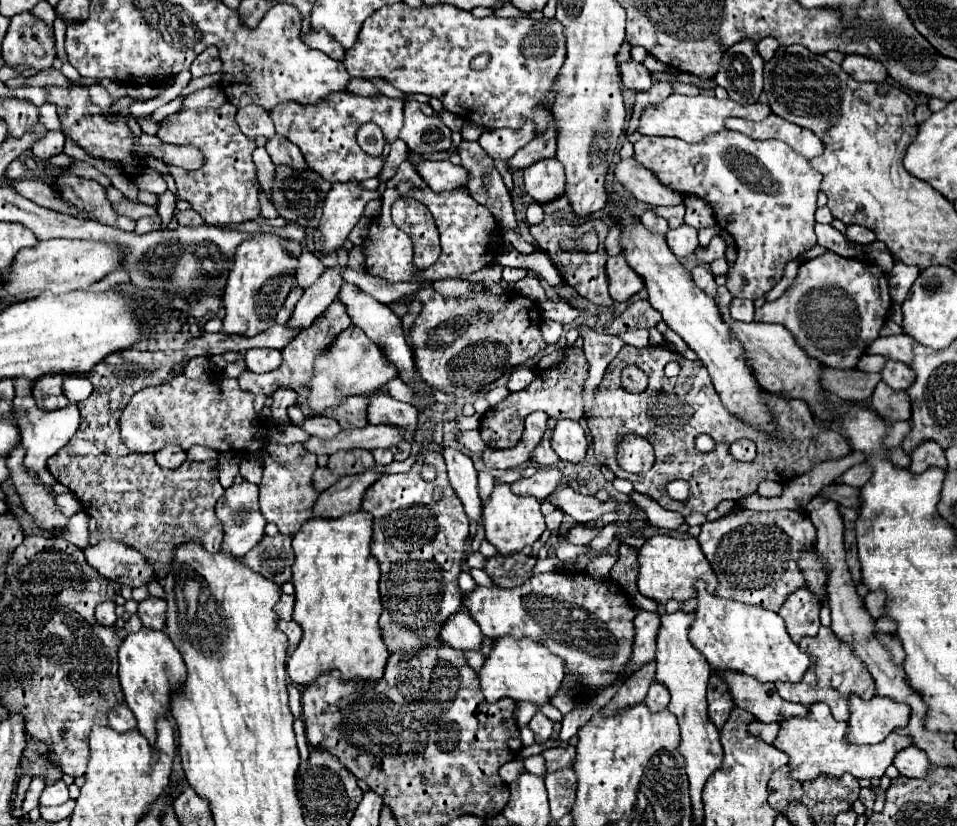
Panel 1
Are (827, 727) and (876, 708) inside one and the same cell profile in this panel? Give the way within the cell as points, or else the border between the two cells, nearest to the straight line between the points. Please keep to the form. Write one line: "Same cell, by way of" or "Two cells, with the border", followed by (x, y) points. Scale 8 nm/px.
Two cells, with the border (847, 722), (848, 731), (845, 739), (850, 744), (877, 744), (880, 743), (882, 740), (885, 740), (888, 734), (891, 734), (892, 732), (896, 731)

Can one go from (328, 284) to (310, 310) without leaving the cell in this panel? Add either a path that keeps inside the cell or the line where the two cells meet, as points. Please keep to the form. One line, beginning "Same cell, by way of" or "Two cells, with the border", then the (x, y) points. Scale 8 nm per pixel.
Same cell, by way of (323, 298)

